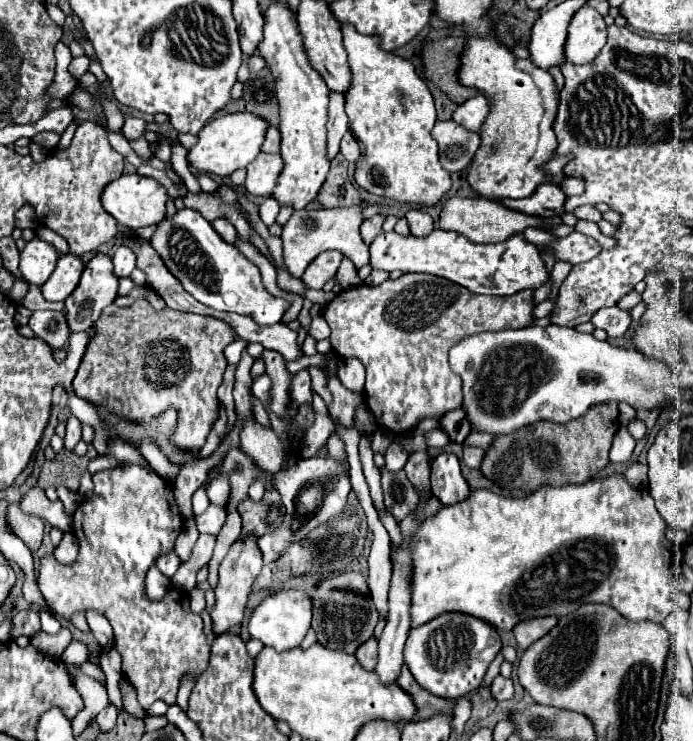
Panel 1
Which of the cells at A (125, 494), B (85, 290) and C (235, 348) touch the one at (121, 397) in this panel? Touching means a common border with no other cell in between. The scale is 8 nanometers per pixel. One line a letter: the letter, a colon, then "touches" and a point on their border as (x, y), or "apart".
A: apart
B: touches (100, 315)
C: touches (226, 347)

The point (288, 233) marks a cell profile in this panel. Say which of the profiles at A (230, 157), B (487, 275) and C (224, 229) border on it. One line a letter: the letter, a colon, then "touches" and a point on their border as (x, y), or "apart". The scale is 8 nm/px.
A: apart
B: touches (369, 253)
C: apart

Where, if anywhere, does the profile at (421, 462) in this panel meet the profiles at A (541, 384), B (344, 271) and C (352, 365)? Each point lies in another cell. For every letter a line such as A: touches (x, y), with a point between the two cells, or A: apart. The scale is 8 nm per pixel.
A: apart
B: apart
C: apart

